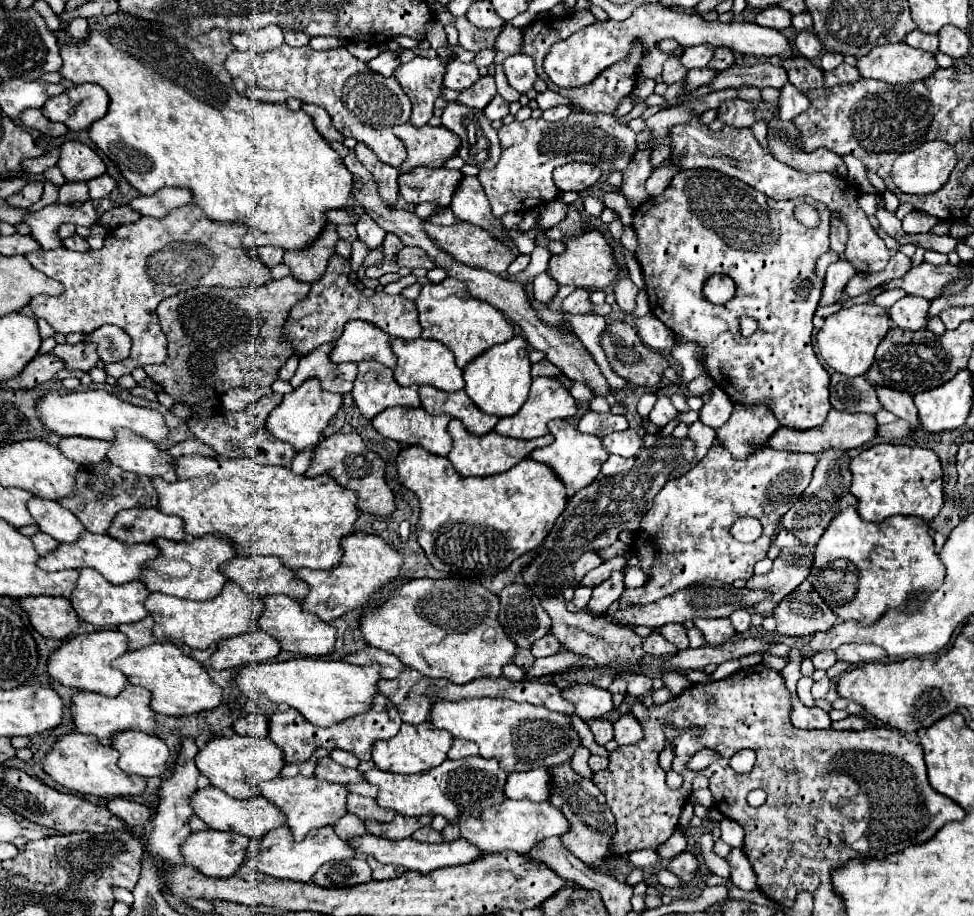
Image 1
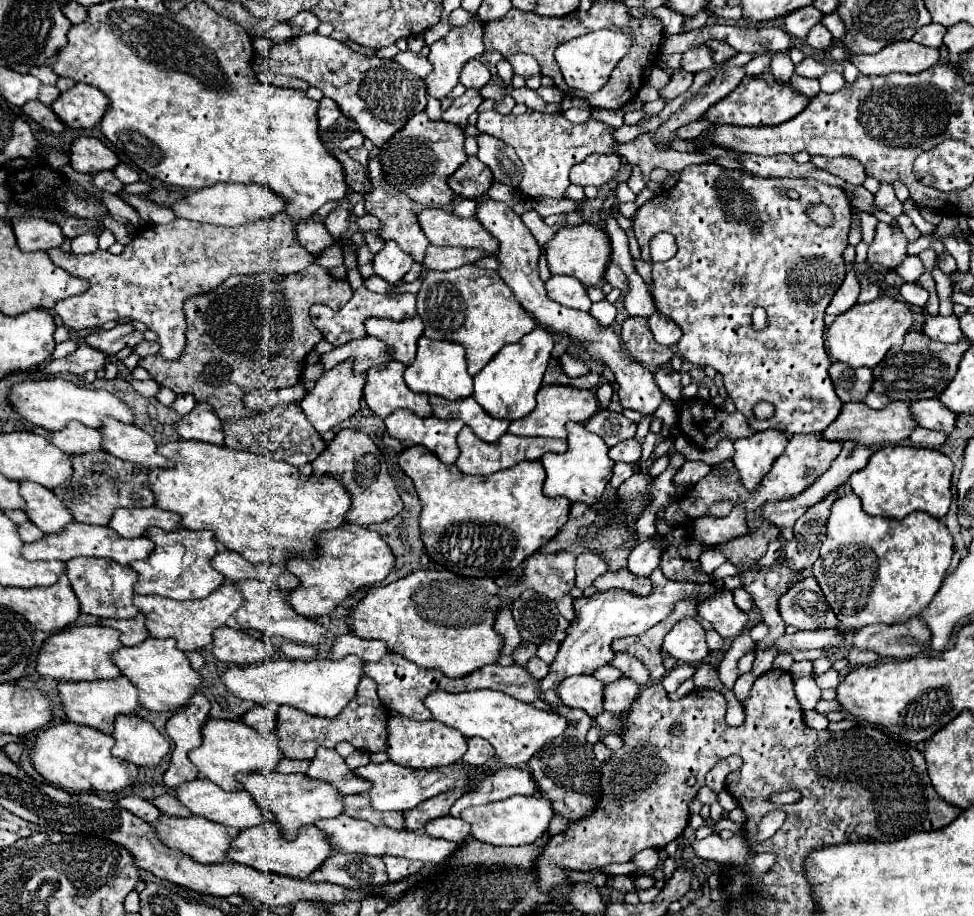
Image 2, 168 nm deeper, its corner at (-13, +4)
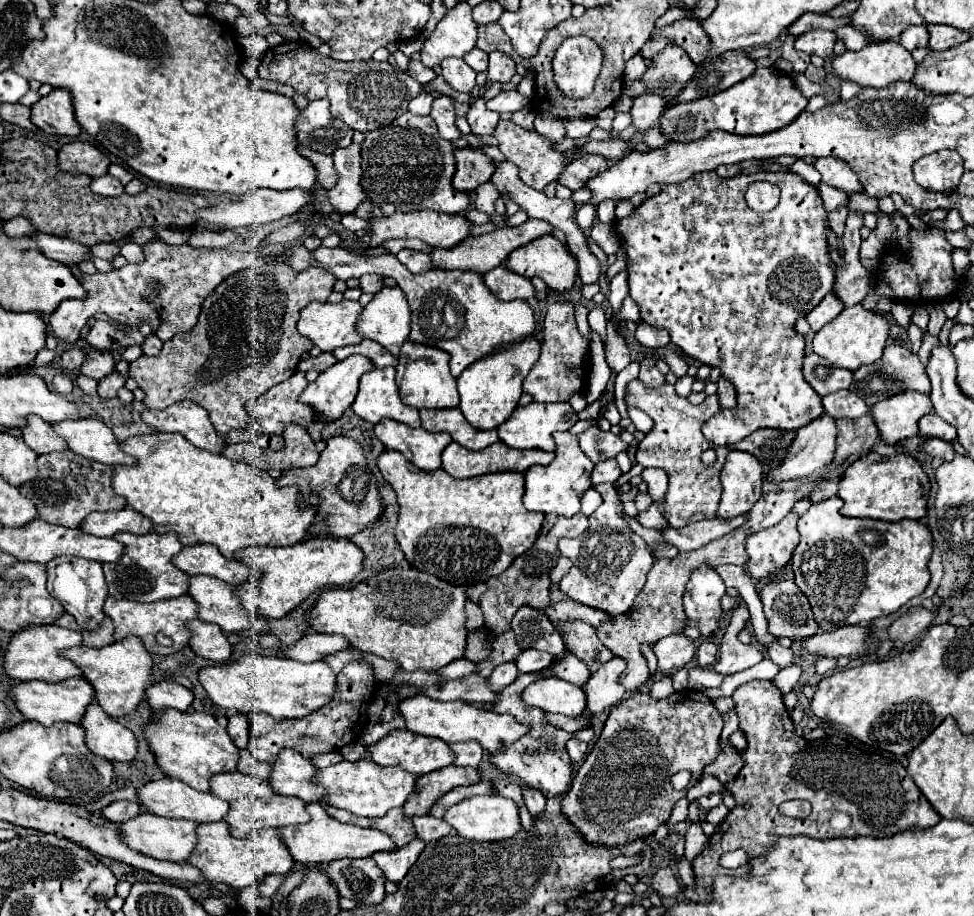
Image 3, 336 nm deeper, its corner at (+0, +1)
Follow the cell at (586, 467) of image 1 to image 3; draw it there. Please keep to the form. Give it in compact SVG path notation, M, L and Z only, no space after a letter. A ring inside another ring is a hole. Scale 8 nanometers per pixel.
M569 431L555 433L555 459L549 465L535 465L525 471L525 495L523 505L527 511L541 511L545 515L553 513L557 517L573 517L581 507L581 495L591 487L593 463L579 451L579 441Z

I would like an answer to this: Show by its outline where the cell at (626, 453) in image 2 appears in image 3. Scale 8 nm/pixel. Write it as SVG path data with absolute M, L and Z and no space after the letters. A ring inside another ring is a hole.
M609 459L607 463L597 463L595 465L593 475L591 475L591 481L593 481L593 485L599 485L599 483L615 483L619 477L621 477L621 471L617 467L617 461L615 459Z

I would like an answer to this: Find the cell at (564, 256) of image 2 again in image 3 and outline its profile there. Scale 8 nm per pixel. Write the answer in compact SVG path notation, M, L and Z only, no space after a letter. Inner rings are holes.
M553 235L517 247L505 259L505 265L509 271L527 279L541 277L553 291L569 291L577 277L577 261Z

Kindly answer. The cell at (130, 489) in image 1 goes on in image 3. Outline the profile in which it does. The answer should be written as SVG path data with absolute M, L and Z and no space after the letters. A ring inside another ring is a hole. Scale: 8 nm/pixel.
M57 451L57 453L47 453L37 457L37 477L33 481L27 481L19 485L21 495L25 499L33 497L33 505L37 507L39 519L53 523L53 525L63 525L63 527L79 527L79 523L93 511L115 511L125 507L125 499L113 493L111 487L111 477L113 477L113 467L83 459L75 455L73 451Z

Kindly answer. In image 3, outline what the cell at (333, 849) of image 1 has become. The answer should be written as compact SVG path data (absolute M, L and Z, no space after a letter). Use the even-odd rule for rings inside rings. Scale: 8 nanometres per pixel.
M215 821L215 823L199 823L195 833L197 833L197 845L185 863L197 867L201 875L211 883L227 883L235 889L245 889L249 885L261 885L267 875L285 875L295 865L291 855L287 855L287 847L279 843L277 829L253 831L249 837L237 839L229 833L227 823Z

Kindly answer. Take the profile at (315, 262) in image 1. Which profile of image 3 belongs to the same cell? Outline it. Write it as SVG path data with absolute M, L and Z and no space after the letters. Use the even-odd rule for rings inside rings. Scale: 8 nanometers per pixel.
M351 143L351 147L333 153L337 183L327 189L329 203L337 213L353 213L363 201L365 193L361 189L361 145Z

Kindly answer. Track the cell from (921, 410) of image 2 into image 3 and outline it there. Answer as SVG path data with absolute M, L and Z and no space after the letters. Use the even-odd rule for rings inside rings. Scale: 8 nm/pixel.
M931 413L931 415L927 415L927 417L923 417L923 419L919 421L919 431L925 433L925 435L929 435L929 437L939 437L939 439L949 441L949 443L957 439L955 427L951 427L947 421L943 421L943 419L941 419L939 415L935 415L935 413Z

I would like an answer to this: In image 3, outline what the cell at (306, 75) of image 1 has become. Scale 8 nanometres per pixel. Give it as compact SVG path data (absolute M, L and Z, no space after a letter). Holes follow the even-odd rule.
M287 41L283 45L269 47L261 59L259 77L287 83L309 101L329 99L331 113L361 133L373 131L375 127L385 127L395 117L403 115L409 101L423 91L421 83L417 83L411 75L397 71L391 63L379 63L373 59L359 63L335 61L331 57L319 55L305 41ZM357 75L359 81L355 81Z

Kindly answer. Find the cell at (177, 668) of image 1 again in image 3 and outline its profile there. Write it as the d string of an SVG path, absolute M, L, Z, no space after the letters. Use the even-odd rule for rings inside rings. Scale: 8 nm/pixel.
M127 637L99 649L71 647L71 649L61 651L61 655L65 659L71 659L81 669L83 677L93 685L95 701L111 717L121 717L121 715L131 713L141 703L145 695L145 687L151 685L149 679L153 671L153 659L147 653L147 649L141 645L141 639Z

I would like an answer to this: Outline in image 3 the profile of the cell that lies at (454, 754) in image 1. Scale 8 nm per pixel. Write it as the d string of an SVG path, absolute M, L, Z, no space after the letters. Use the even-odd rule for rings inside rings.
M461 741L461 743L455 743L451 745L451 749L457 753L457 759L455 759L455 765L471 765L471 767L477 767L481 757L483 757L483 747L477 743L477 741Z

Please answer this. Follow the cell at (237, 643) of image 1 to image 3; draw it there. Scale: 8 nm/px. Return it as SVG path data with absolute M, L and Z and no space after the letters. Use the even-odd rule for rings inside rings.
M191 619L187 623L187 629L191 631L189 647L197 655L201 655L213 663L223 663L231 657L231 643L227 641L227 637L221 633L219 627L203 623L199 619Z

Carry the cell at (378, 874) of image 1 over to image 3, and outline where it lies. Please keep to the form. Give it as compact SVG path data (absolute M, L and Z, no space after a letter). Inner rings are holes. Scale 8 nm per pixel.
M413 839L405 847L399 847L399 849L393 849L393 851L379 851L379 853L373 855L373 859L383 869L385 877L389 881L399 883L407 875L409 867L417 861L423 847L425 847L425 843L421 839Z

